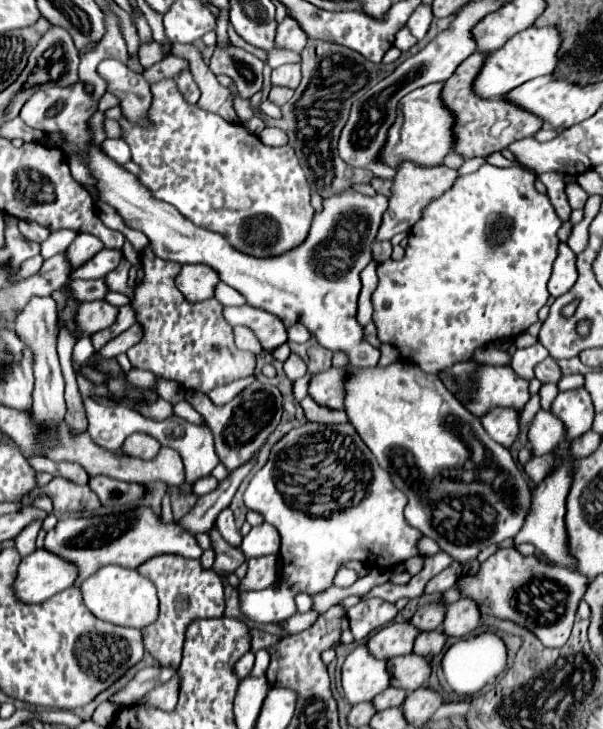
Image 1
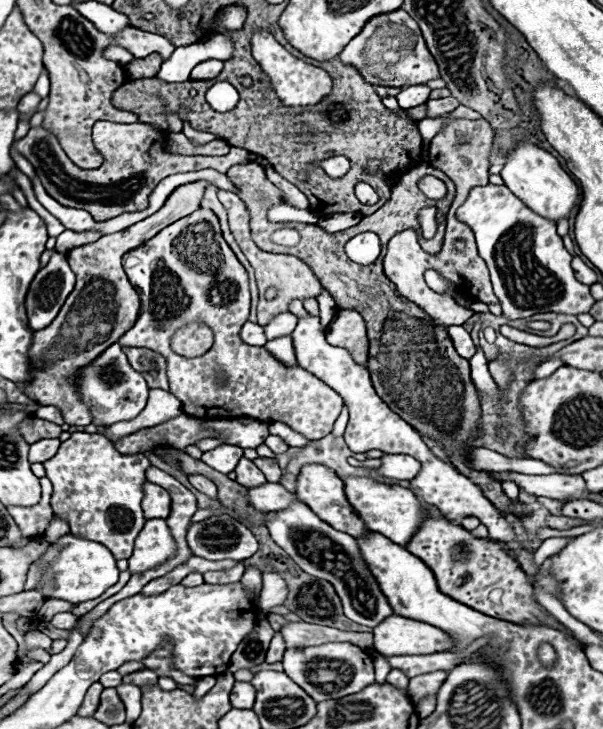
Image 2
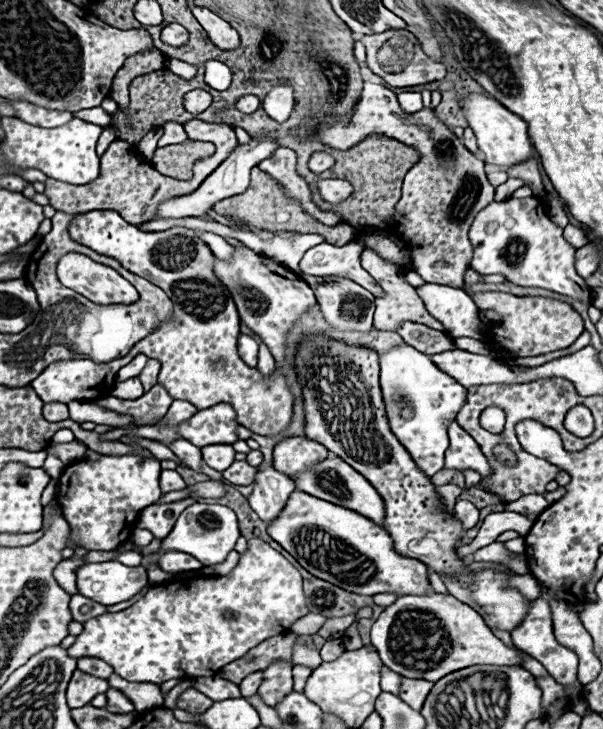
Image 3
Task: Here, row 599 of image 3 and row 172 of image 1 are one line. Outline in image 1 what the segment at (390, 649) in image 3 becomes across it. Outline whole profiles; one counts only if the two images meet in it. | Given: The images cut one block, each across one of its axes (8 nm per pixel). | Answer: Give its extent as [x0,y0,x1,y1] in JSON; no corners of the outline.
[376,164,456,240]

